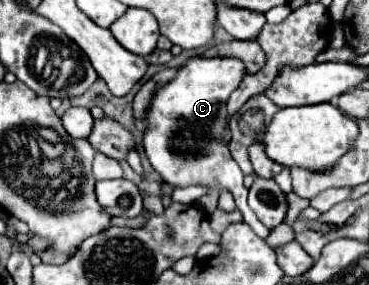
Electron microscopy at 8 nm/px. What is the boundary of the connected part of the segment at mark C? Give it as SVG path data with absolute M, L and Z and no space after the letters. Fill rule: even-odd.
M234 57L190 59L178 71L178 75L170 83L158 87L150 99L148 111L144 115L144 153L162 177L162 181L172 187L202 185L208 189L208 193L232 193L236 209L242 213L243 220L260 238L265 239L269 230L248 207L248 189L244 187L244 173L232 159L228 143L224 143L228 127L226 101L230 93L240 85L240 75L244 75L244 71L244 63Z

